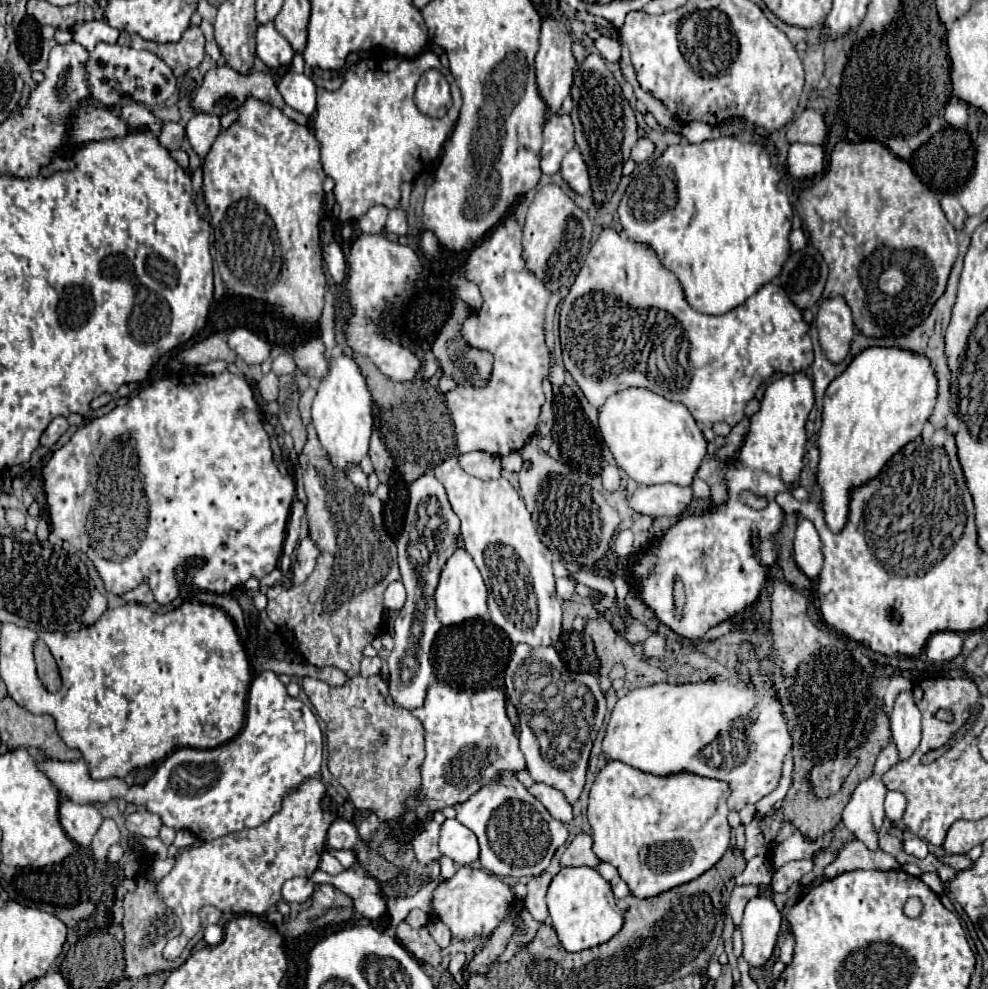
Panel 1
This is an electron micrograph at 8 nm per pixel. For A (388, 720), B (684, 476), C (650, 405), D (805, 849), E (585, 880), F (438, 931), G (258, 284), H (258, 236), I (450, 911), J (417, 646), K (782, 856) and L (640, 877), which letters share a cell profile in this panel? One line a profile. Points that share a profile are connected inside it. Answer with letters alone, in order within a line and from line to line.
A
B C
D K
E
F
G H
I
J
L

